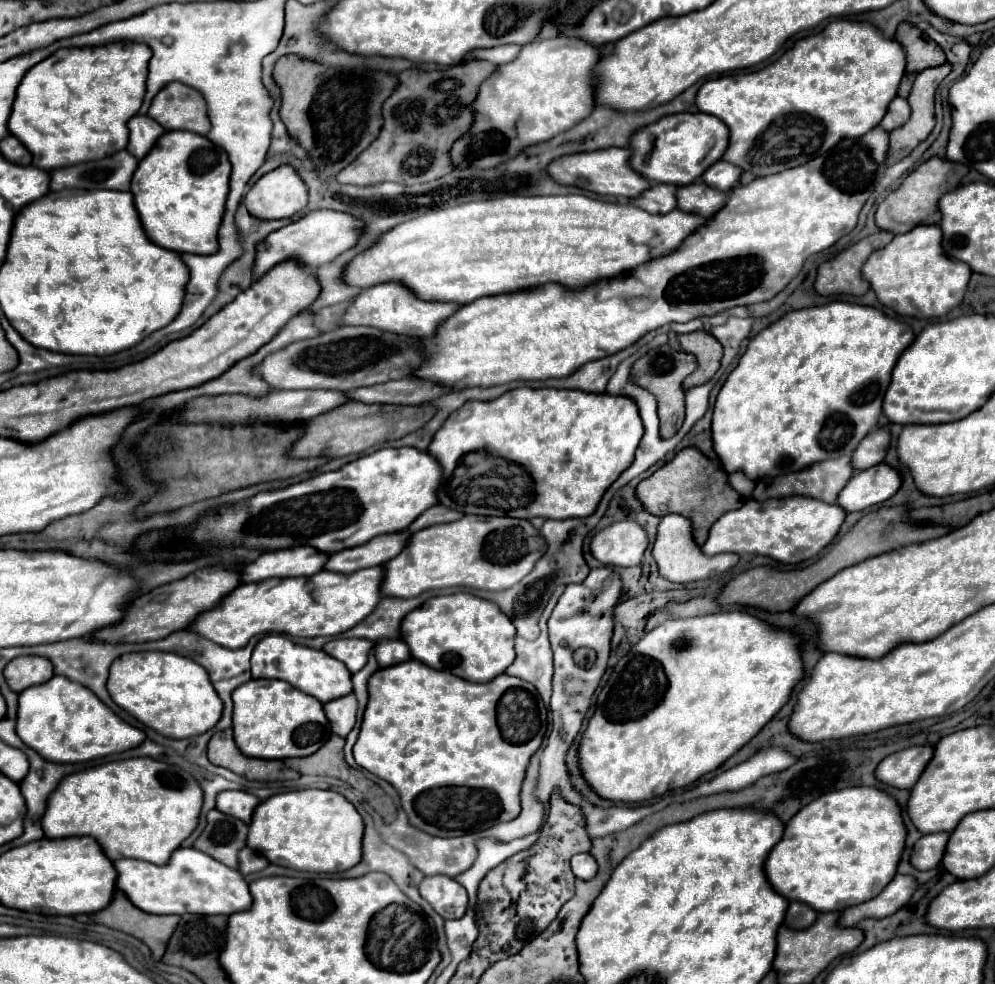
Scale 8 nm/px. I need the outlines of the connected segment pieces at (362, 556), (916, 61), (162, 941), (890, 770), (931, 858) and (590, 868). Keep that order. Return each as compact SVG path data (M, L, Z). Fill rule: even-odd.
M402 530L402 532L396 532L396 534L376 536L362 546L340 550L340 552L332 554L324 568L332 570L332 572L350 574L350 572L356 572L360 568L380 566L380 564L392 560L396 554L400 554L402 548L408 544L410 536L412 534L408 530Z
M902 22L896 30L896 40L904 46L906 50L906 72L902 78L902 84L898 88L900 96L908 96L912 82L916 78L918 72L922 72L924 68L932 68L932 66L940 66L946 62L946 56L942 52L942 48L930 40L918 26L910 24L910 22Z
M120 890L114 892L112 902L100 910L96 918L108 928L122 930L142 940L150 948L154 960L162 958L166 942L178 922L178 916L152 916L148 912L142 912Z
M912 746L894 752L876 766L876 778L886 786L908 790L920 778L928 758L932 758L932 746Z
M944 832L942 834L922 836L914 844L914 850L912 850L912 856L910 856L910 864L916 870L932 870L932 868L936 868L940 864L940 860L942 860L946 842L948 842L948 834L944 834Z
M576 854L572 856L572 872L576 874L576 878L582 880L590 880L592 876L596 876L596 860L590 854Z

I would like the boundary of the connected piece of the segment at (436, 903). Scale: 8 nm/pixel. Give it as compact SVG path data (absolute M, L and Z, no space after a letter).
M430 876L424 878L418 886L420 896L444 918L454 920L462 918L468 904L468 894L454 878L448 876Z

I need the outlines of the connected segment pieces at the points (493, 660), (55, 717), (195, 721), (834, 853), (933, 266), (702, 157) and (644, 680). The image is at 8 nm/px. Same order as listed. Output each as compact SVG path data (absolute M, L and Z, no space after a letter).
M466 592L430 598L420 608L412 610L402 622L402 640L410 646L410 652L416 660L432 666L434 670L442 670L470 682L488 682L514 662L514 636L516 628L512 626L512 622L508 622L508 616L500 612L494 602Z
M54 676L40 686L20 692L16 734L50 762L90 762L110 754L136 748L146 738L144 730L116 716L96 694L64 676Z
M130 652L110 666L108 692L112 700L144 726L168 738L188 738L214 728L222 716L222 702L208 672L190 658L174 652Z
M856 786L838 792L828 792L806 804L784 828L782 840L772 848L764 862L764 872L770 886L788 902L804 902L816 912L840 912L874 898L894 878L900 854L904 850L906 828L900 808L892 796L878 788Z
M916 226L908 234L898 234L892 242L874 252L862 268L864 280L870 282L876 298L900 316L912 316L918 320L946 316L958 306L966 294L970 280L970 266L952 260L940 246L942 232L938 226Z
M672 114L664 116L656 124L640 128L632 136L630 166L644 178L674 186L686 186L698 180L714 162L718 162L728 148L728 126L710 114Z
M718 612L718 614L708 614L708 616L698 616L698 618L684 618L684 620L668 620L656 630L648 632L638 646L632 646L630 652L614 666L606 686L600 690L598 700L596 700L596 710L592 718L588 720L588 726L580 738L578 744L578 764L582 778L586 784L604 800L610 802L624 802L624 804L638 804L646 802L650 798L662 796L668 790L684 788L692 782L696 782L700 776L706 772L712 772L720 764L724 764L732 754L736 754L750 738L758 734L758 730L788 702L792 688L796 682L802 678L802 660L798 652L798 642L800 636L792 636L786 630L776 630L758 618L750 616L748 612Z

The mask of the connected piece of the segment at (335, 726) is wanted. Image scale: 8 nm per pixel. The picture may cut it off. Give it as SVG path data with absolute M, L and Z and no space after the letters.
M346 694L344 698L336 698L324 704L326 718L330 720L330 728L338 736L348 736L356 722L356 696Z

